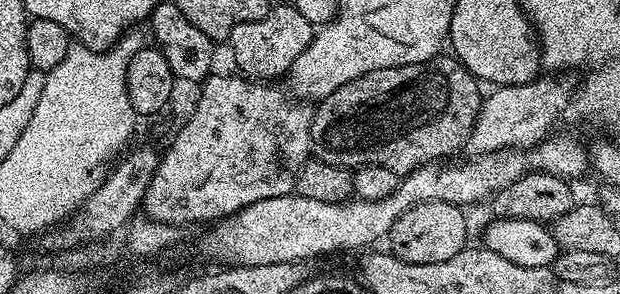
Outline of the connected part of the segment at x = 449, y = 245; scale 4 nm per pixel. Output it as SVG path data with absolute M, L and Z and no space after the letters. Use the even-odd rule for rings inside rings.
M421 202L404 216L392 224L388 235L389 253L402 262L412 264L440 264L444 260L452 260L460 251L467 249L466 242L466 214L467 211L450 202Z

